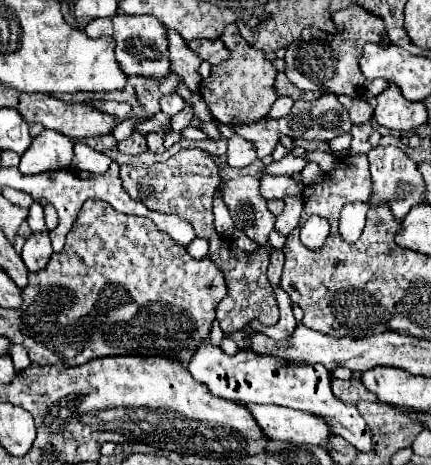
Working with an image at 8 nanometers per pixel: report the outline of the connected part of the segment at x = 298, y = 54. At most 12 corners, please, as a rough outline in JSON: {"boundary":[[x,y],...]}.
{"boundary":[[305,27],[287,47],[303,91],[377,97],[389,83],[359,69],[361,43]]}

